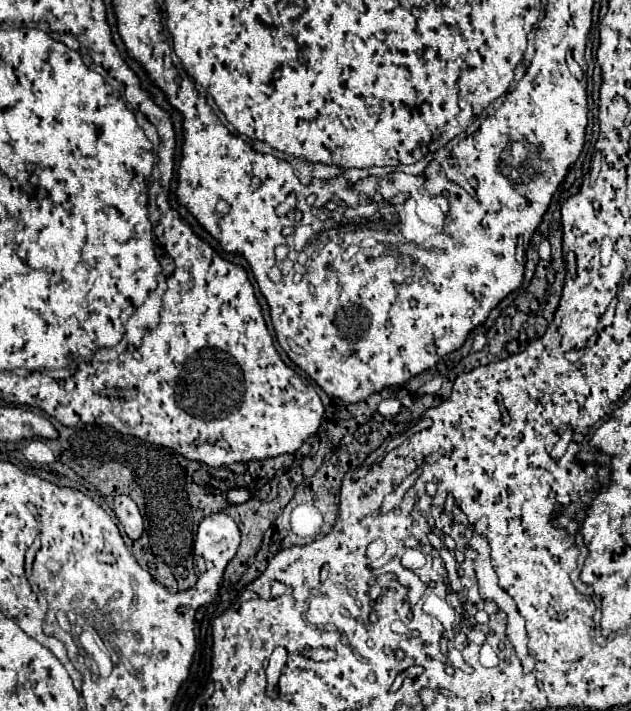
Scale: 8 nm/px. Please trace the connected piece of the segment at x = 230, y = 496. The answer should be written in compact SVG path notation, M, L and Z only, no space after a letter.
M234 487L226 491L226 501L232 505L242 505L246 501L250 501L254 497L254 493L248 487Z

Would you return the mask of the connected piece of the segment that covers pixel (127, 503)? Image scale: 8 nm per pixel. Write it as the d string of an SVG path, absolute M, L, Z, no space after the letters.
M116 495L112 511L124 525L124 531L130 539L138 539L142 535L142 515L138 511L138 505L128 495Z

